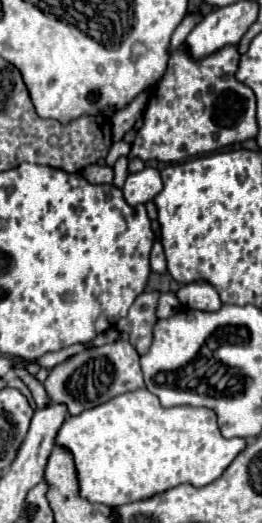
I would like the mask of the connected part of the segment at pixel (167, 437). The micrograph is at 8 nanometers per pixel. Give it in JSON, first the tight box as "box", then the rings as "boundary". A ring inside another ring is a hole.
{"box":[56,388,246,506],"boundary":[[[146,388],[116,396],[96,408],[84,410],[78,416],[68,416],[62,428],[58,430],[56,444],[66,448],[74,456],[80,486],[78,496],[106,506],[124,506],[130,502],[148,500],[180,484],[206,486],[216,480],[230,466],[230,462],[246,448],[244,438],[226,440],[220,434],[212,410],[194,406],[164,408],[160,400]]]}

